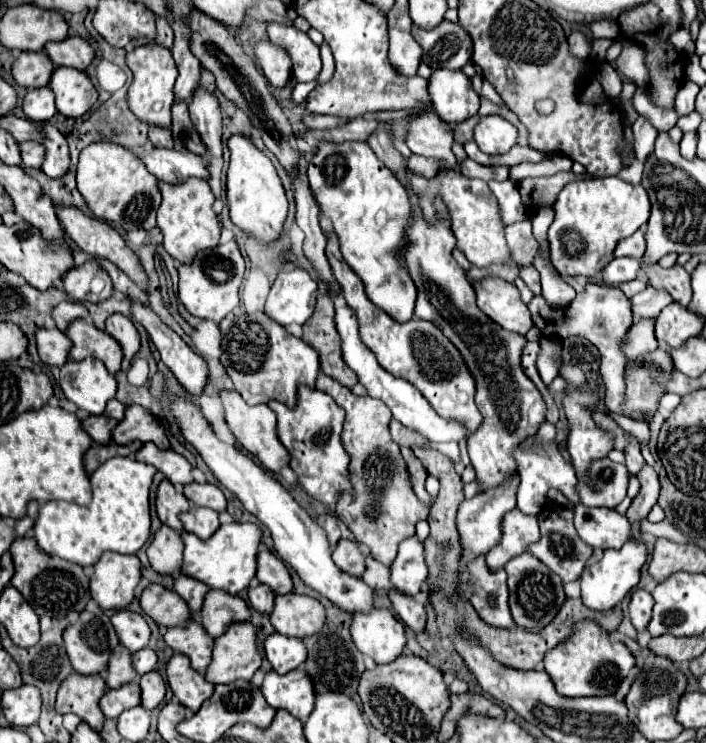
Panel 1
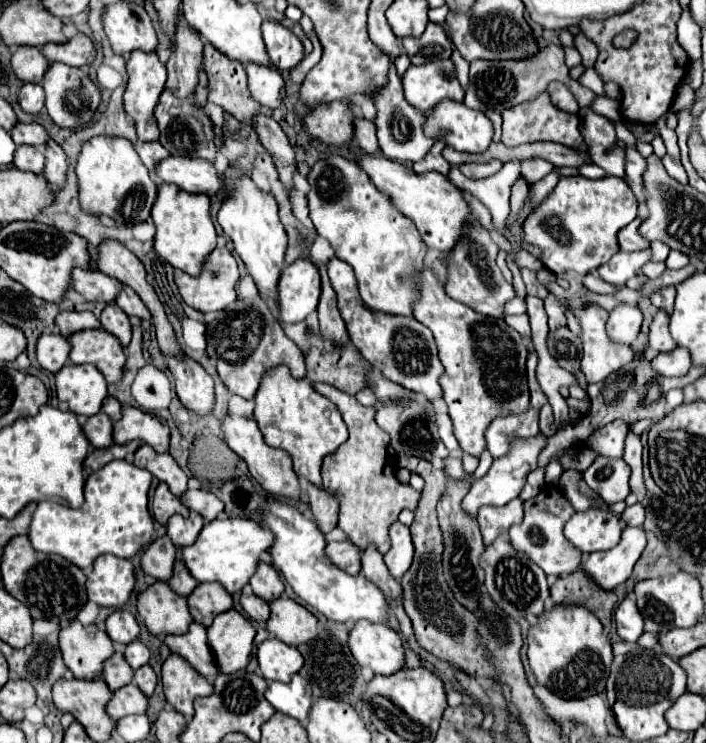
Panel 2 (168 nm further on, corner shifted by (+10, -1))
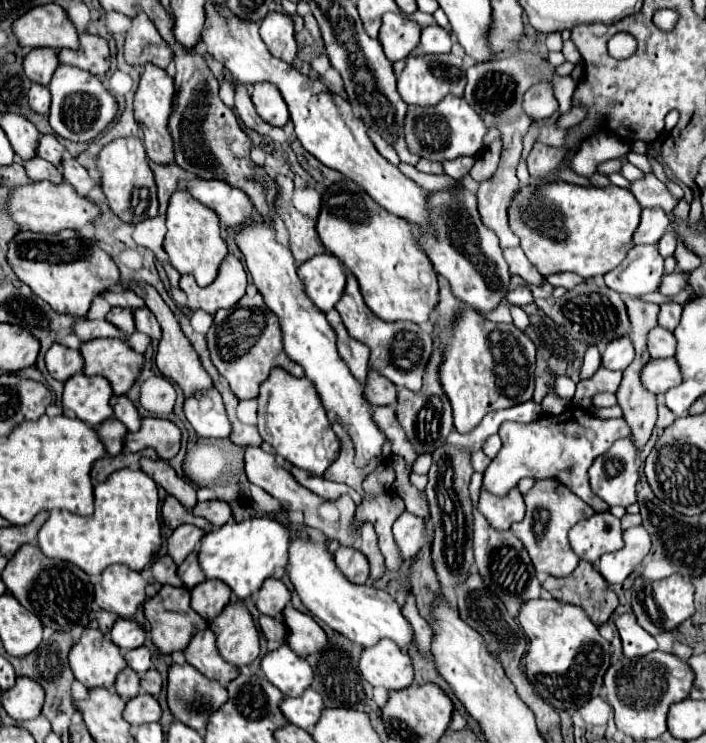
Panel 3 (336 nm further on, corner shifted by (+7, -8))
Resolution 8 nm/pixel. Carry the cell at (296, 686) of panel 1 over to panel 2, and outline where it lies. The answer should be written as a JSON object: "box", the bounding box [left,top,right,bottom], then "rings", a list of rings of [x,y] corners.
{"box":[266,675,310,721],"rings":[[[294,675],[290,683],[270,681],[266,689],[266,699],[270,705],[298,721],[306,721],[310,713],[310,695],[306,691],[306,683],[300,675]]]}

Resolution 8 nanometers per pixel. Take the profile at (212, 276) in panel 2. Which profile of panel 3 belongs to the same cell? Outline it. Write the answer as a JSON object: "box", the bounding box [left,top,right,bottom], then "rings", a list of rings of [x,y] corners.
{"box":[179,254,247,314],"rings":[[[227,254],[219,266],[215,282],[201,288],[193,276],[181,276],[179,286],[187,294],[191,310],[205,310],[215,314],[219,308],[233,308],[245,296],[247,274],[239,258]]]}

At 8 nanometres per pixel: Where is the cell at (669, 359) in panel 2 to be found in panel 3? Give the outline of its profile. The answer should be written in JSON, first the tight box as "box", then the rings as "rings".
{"box":[641,358,683,394],"rings":[[[675,358],[651,360],[641,370],[641,382],[649,392],[665,394],[669,388],[683,382],[683,374],[681,374],[681,368],[679,368]]]}

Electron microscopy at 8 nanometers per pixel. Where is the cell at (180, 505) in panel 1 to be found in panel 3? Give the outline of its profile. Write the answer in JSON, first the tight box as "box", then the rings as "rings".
{"box":[161,496,209,530],"rings":[[[167,496],[165,502],[163,502],[163,508],[161,508],[161,518],[163,518],[163,524],[171,530],[175,530],[179,524],[195,524],[199,528],[207,526],[209,522],[199,518],[199,516],[193,516],[187,508],[183,508],[173,496]]]}

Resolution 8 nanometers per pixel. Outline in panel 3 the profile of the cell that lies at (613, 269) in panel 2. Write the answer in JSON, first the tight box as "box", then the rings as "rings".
{"box":[605,246,663,296],"rings":[[[633,246],[627,258],[605,274],[605,284],[623,296],[655,292],[663,276],[663,258],[657,246]]]}

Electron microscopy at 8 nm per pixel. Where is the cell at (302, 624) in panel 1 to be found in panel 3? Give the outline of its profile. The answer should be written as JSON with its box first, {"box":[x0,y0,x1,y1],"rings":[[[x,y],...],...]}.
{"box":[283,604,327,656],"rings":[[[291,604],[285,606],[283,610],[283,620],[287,626],[287,646],[299,654],[299,656],[309,656],[313,652],[319,652],[325,642],[327,636],[323,632],[323,628],[307,614],[295,610]]]}

